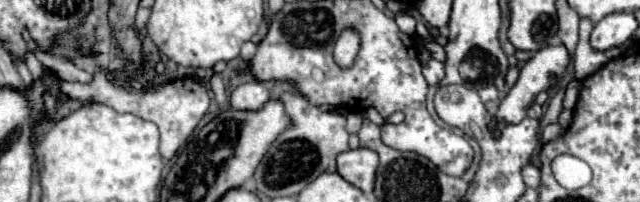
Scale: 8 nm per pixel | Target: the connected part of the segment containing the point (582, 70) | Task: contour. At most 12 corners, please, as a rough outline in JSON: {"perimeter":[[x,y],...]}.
{"perimeter":[[581,20],[577,80],[597,72],[607,58],[589,44],[593,22]]}

